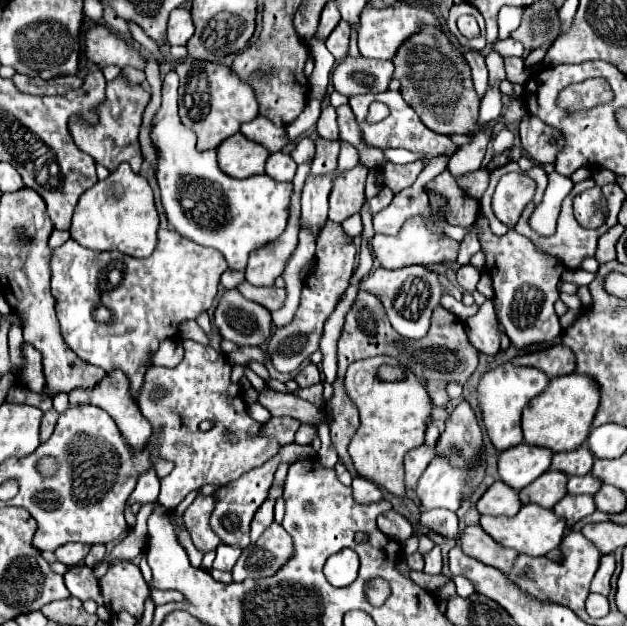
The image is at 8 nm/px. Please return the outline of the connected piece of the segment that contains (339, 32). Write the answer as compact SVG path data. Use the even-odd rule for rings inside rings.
M339 21L339 25L327 37L325 45L335 55L335 59L345 59L347 53L349 53L349 23Z

